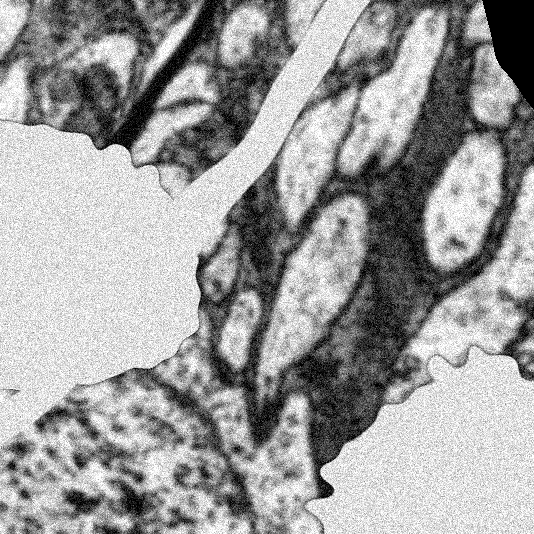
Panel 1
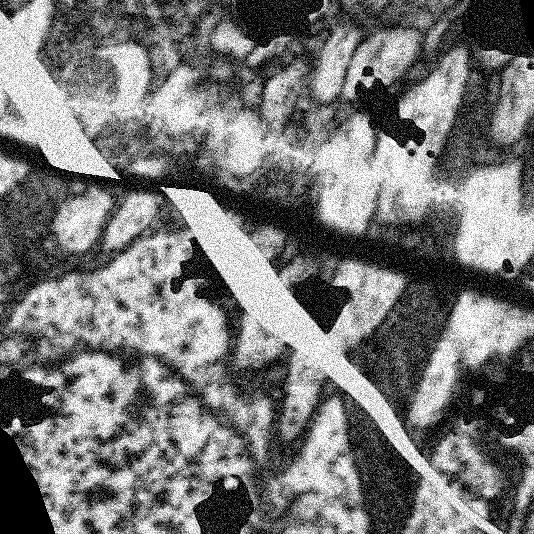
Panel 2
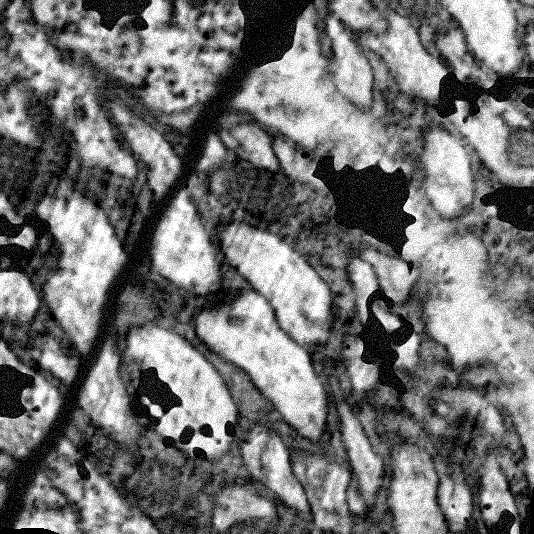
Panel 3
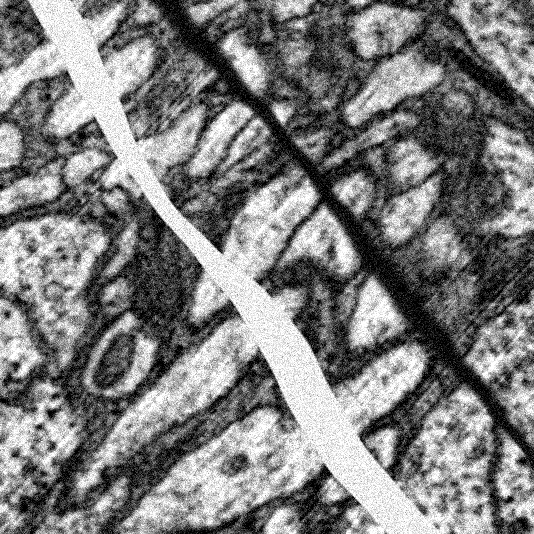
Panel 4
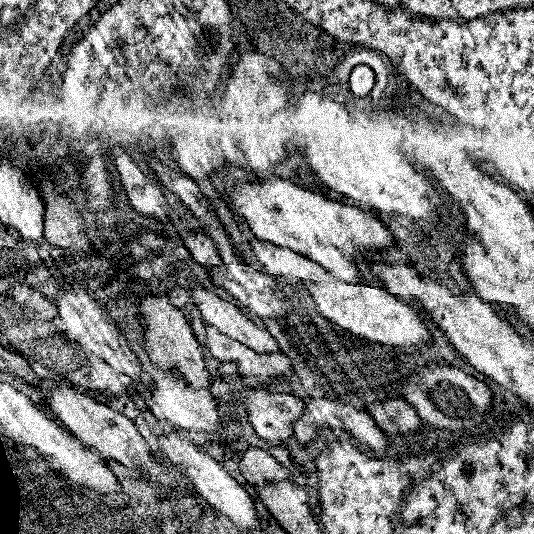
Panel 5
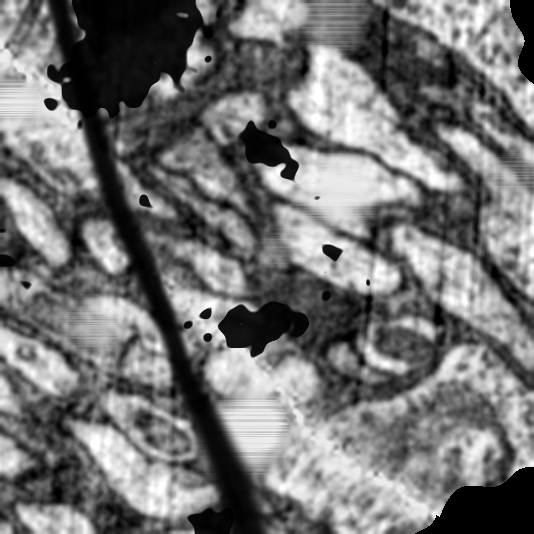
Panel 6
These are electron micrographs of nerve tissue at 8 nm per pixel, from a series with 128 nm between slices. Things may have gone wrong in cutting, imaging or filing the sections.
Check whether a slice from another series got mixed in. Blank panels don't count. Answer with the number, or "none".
none

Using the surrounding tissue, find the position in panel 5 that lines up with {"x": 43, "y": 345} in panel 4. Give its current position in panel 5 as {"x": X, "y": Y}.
{"x": 417, "y": 460}

